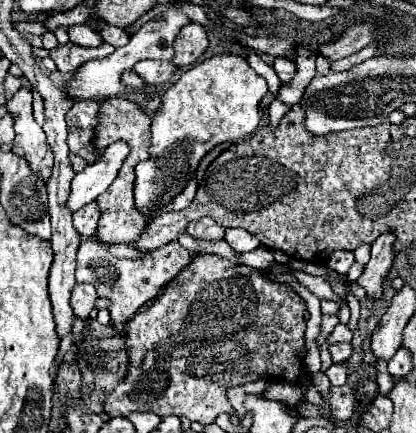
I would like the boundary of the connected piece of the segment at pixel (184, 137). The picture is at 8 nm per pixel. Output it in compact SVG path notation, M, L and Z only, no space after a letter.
M217 54L187 70L163 96L159 112L151 122L151 160L137 164L135 204L143 212L155 210L155 216L173 202L189 180L189 172L217 144L245 138L259 126L259 102L269 92L245 56Z

